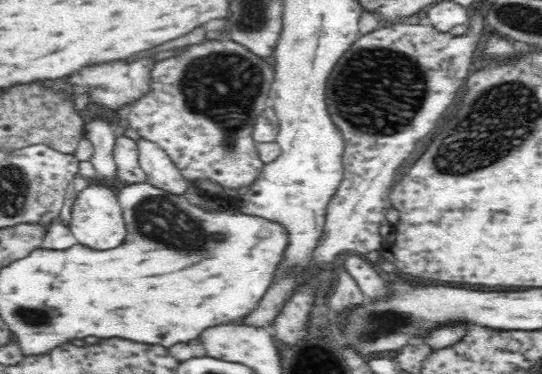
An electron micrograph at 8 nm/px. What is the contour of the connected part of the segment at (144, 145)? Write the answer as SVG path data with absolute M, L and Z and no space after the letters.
M145 139L137 140L137 145L138 162L146 175L144 181L173 195L185 195L190 180L184 177L170 157L155 143Z

